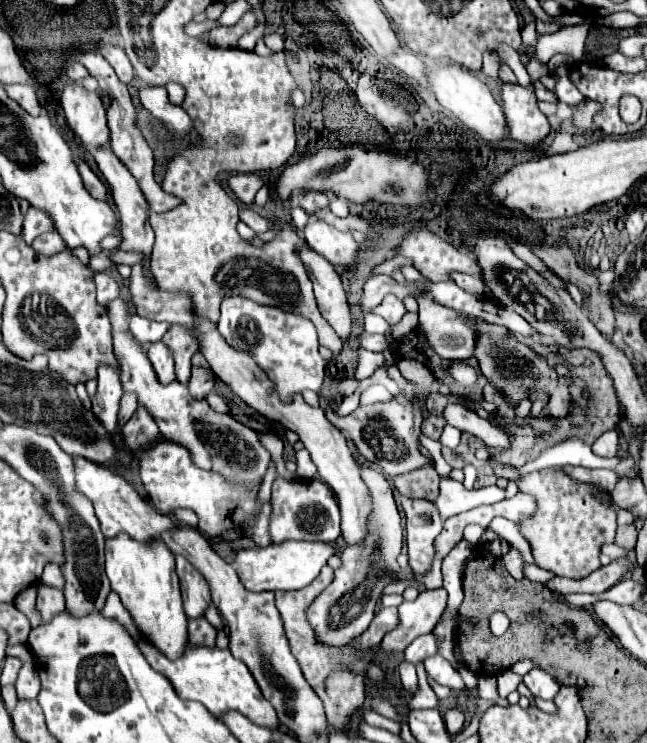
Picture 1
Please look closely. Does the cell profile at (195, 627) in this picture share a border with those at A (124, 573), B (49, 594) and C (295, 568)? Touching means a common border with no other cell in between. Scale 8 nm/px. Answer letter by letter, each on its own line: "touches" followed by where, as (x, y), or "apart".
A: touches (187, 631)
B: apart
C: apart

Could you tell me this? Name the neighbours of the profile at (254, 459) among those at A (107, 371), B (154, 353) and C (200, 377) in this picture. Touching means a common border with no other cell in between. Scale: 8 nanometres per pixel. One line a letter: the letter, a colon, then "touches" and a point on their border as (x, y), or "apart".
A: touches (119, 379)
B: touches (155, 371)
C: touches (193, 395)

